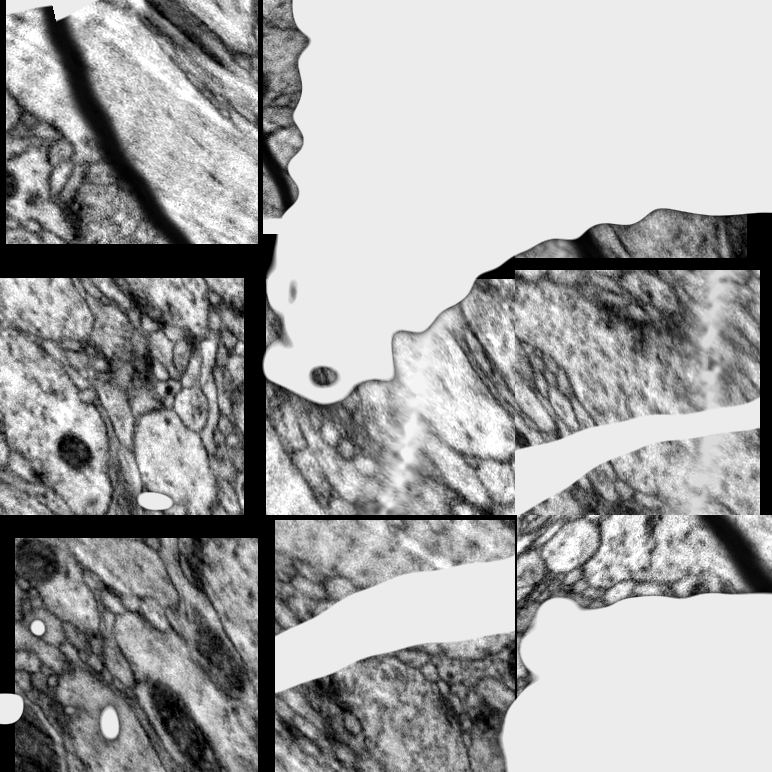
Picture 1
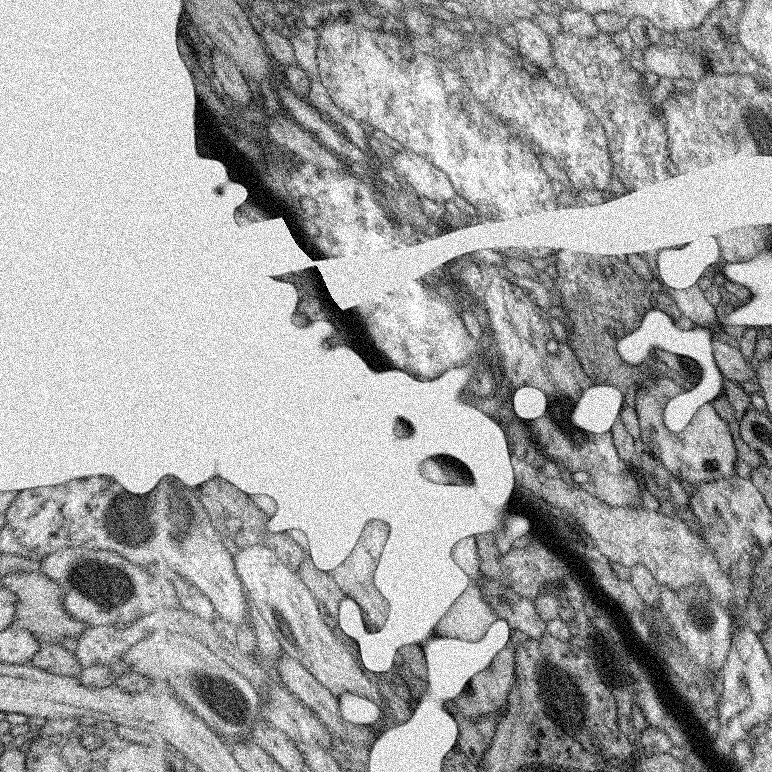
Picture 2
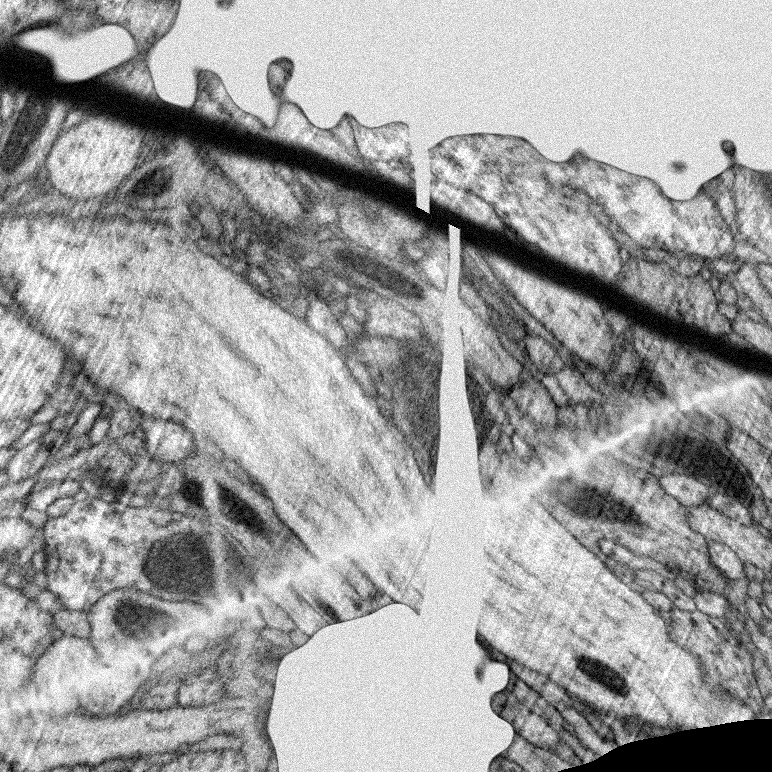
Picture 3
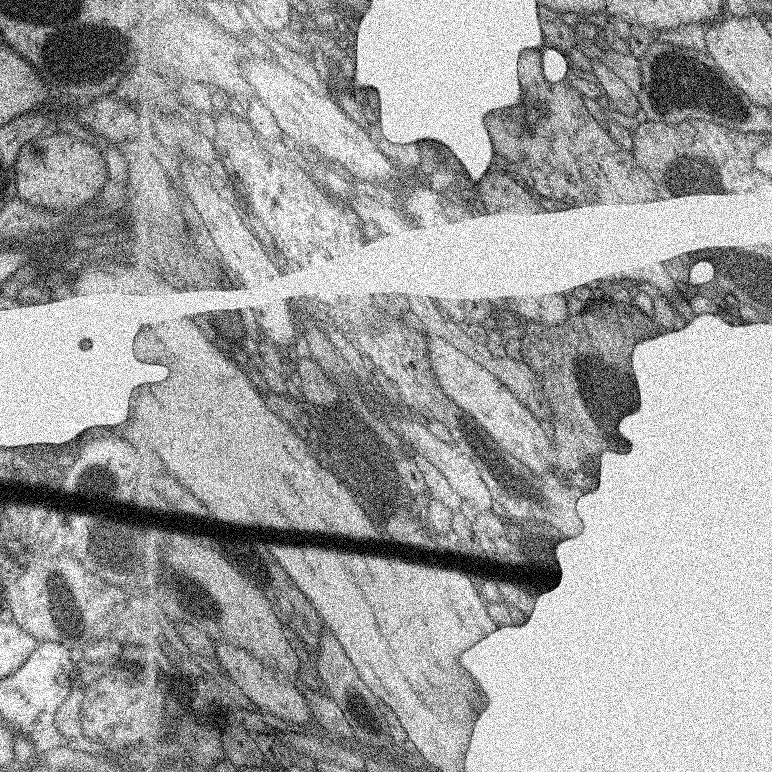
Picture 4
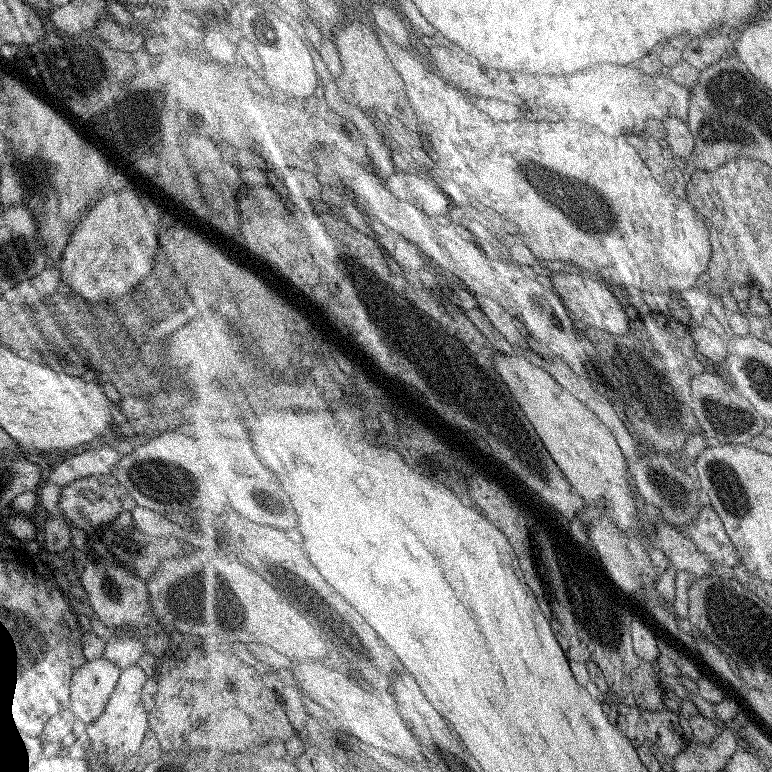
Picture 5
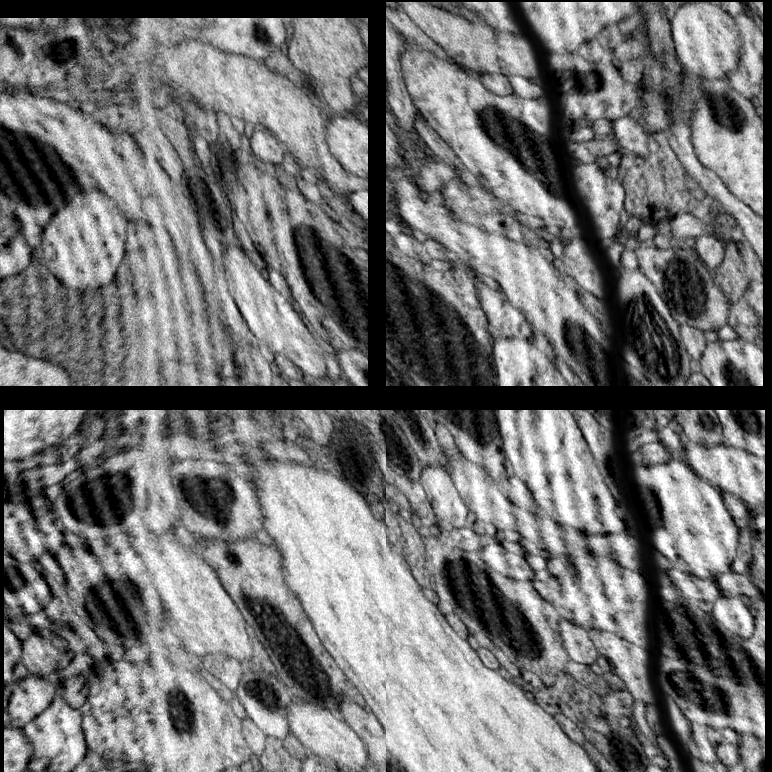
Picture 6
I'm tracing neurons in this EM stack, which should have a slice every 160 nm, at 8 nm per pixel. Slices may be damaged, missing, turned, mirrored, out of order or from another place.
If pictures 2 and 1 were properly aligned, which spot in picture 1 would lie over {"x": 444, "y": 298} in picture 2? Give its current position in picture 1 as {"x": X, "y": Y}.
{"x": 483, "y": 370}

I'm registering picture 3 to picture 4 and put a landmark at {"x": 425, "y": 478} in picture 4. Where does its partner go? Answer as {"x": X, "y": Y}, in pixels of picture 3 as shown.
{"x": 511, "y": 414}

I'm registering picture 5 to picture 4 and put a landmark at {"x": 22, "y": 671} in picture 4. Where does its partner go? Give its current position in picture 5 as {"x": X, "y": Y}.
{"x": 108, "y": 699}

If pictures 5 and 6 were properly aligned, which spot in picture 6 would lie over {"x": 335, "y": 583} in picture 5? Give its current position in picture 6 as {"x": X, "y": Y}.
{"x": 284, "y": 582}

